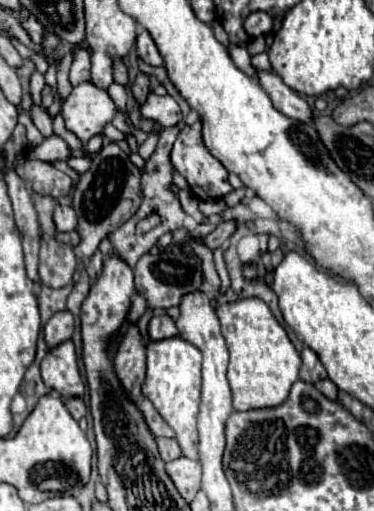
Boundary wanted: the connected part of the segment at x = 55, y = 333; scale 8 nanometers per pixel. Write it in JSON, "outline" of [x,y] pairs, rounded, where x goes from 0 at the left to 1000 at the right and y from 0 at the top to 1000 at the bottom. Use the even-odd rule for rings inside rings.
{"outline":[[[184,609],[147,613],[115,640],[115,659],[131,683],[190,663],[190,656],[195,656],[195,616]]]}

